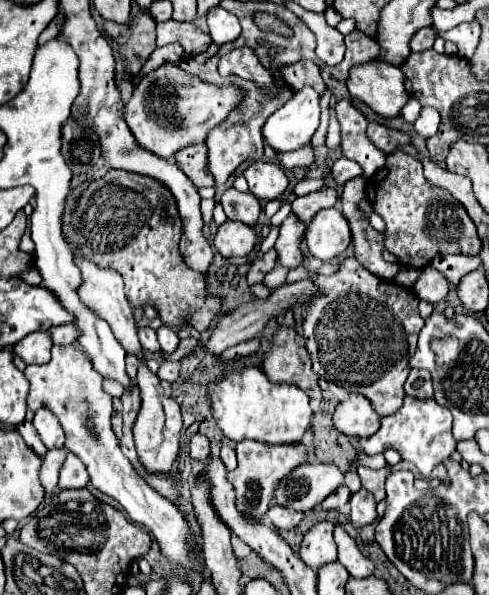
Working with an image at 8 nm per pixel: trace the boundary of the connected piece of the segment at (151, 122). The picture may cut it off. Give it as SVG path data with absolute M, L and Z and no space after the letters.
M166 62L158 70L146 74L134 88L132 100L124 108L124 120L140 148L162 158L172 158L174 152L188 144L204 142L208 132L220 124L240 100L240 88L204 84L176 68L174 62Z

